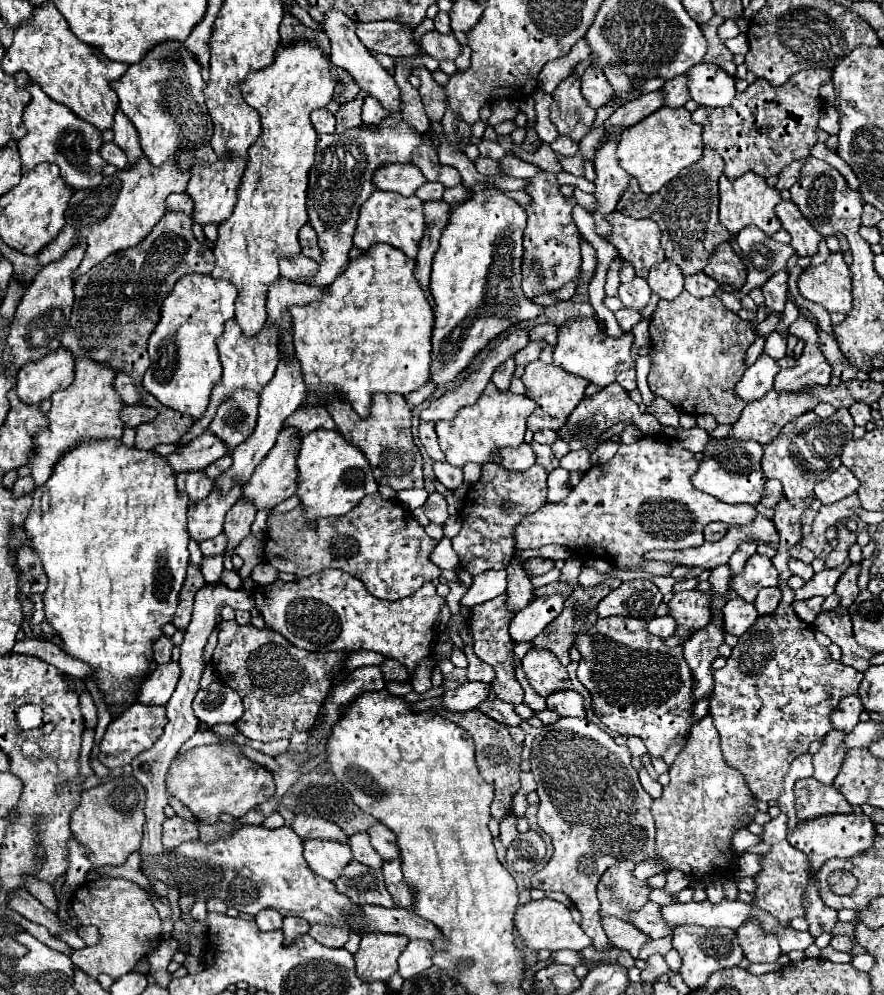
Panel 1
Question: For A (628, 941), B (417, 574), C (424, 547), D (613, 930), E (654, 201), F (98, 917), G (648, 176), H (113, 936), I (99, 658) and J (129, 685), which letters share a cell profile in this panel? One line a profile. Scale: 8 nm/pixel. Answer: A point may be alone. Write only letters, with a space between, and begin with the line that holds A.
A D
B C
E
F H
G
I J

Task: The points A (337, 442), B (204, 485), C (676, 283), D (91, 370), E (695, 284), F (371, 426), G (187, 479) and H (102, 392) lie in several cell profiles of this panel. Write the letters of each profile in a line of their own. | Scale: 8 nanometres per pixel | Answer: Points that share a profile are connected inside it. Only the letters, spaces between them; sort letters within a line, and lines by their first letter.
A
B G
C
D H
E
F

